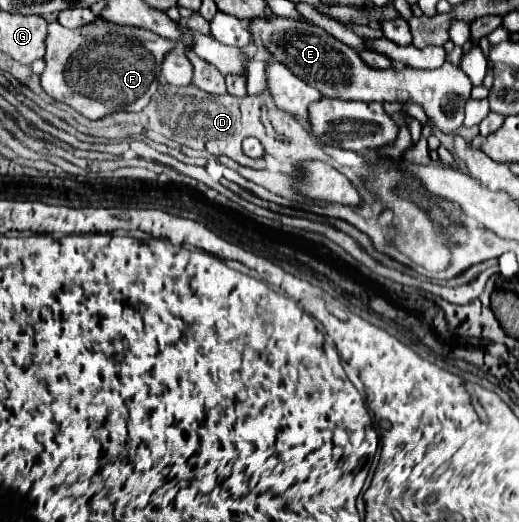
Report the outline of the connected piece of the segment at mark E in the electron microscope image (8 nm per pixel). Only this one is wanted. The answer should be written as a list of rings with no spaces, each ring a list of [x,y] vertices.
[[[284,17],[254,19],[248,25],[262,37],[262,45],[268,47],[274,57],[292,69],[302,81],[316,87],[324,97],[340,97],[346,101],[380,101],[380,103],[418,103],[434,125],[446,133],[454,133],[464,121],[464,105],[470,99],[472,83],[458,65],[446,61],[438,69],[372,69],[360,59],[360,53],[324,29],[292,21]]]

